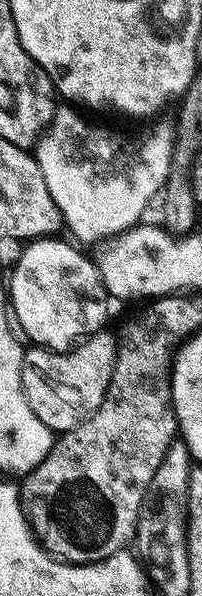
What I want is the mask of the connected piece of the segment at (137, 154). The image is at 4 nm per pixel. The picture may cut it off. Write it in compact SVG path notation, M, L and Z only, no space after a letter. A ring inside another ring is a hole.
M64 106L68 108L57 107L52 113L52 121L48 123L44 133L37 140L34 147L34 155L38 166L42 170L42 178L46 178L46 190L50 194L50 198L54 200L54 206L60 211L60 218L65 229L69 228L74 235L75 239L79 241L81 245L84 244L96 244L99 240L103 242L111 241L113 238L120 235L122 232L128 231L130 228L135 228L137 224L141 223L145 219L144 211L148 208L148 203L152 199L161 195L164 183L168 181L168 174L172 171L172 145L174 143L173 137L168 136L148 136L141 144L135 144L132 140L127 140L124 136L119 136L116 132L111 132L108 128L99 128L96 124L91 124L88 120L83 120L79 116L77 109L72 106Z

